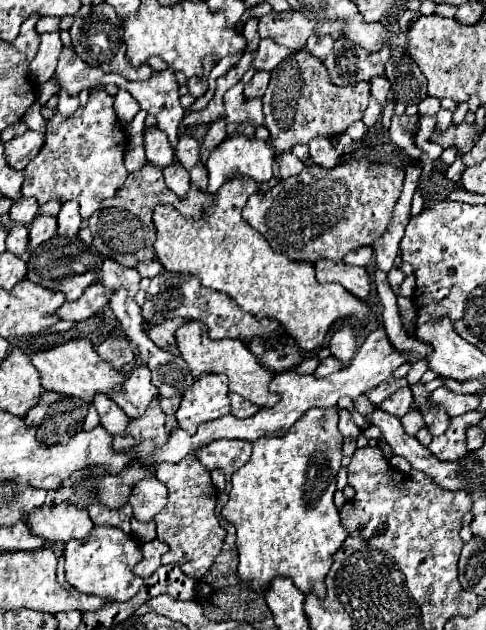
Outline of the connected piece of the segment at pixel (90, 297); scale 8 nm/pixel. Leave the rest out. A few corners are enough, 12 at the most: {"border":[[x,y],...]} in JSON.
{"border":[[92,284],[74,302],[64,302],[56,316],[80,322],[102,310],[112,290]]}

